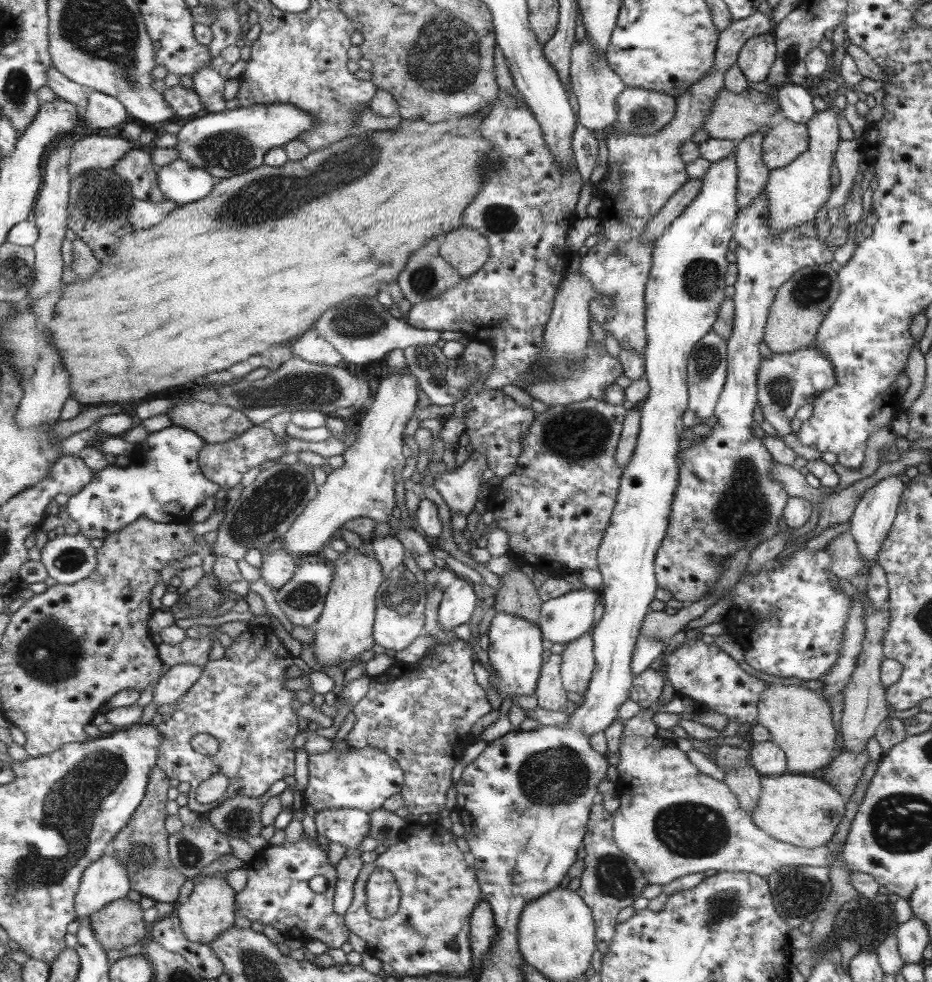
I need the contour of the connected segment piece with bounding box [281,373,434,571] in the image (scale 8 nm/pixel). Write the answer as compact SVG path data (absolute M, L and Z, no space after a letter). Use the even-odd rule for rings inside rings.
M393 373L381 379L369 409L357 425L357 438L342 452L343 464L333 469L325 479L323 485L316 487L316 497L308 502L306 508L297 517L291 530L284 536L284 547L291 556L299 561L300 558L321 553L321 545L328 542L335 531L341 530L341 525L347 520L365 516L376 523L386 522L396 530L395 538L403 545L404 550L416 552L414 559L422 570L431 570L434 559L429 555L432 542L416 528L409 528L403 522L392 519L393 485L405 464L401 456L401 432L405 428L407 418L415 412L417 400L417 386L407 373Z

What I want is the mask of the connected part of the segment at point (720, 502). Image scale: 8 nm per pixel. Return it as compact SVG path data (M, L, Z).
M763 192L749 207L736 213L733 224L733 240L737 242L734 250L737 276L733 285L734 315L730 339L726 341L726 360L728 361L727 379L724 383L716 412L717 424L711 427L711 433L700 437L696 443L691 441L687 449L678 452L678 486L672 503L672 512L668 530L660 548L656 552L655 577L659 588L671 593L673 599L681 602L698 603L707 589L713 587L717 578L723 572L721 559L730 556L740 548L755 548L760 542L767 540L777 528L777 521L782 518L788 493L778 482L770 478L772 456L764 447L761 439L755 438L751 431L751 414L757 404L757 376L762 357L757 351L757 345L763 340L764 328L767 323L768 311L772 306L781 284L792 278L792 274L803 267L827 264L831 260L831 252L825 243L817 239L817 228L814 221L803 223L799 227L787 229L781 235L773 235L767 227L769 205Z

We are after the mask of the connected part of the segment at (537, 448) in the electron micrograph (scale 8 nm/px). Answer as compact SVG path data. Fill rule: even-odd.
M587 399L578 403L556 404L547 406L546 410L536 413L535 420L525 431L525 436L521 438L521 452L517 458L516 470L511 476L507 475L501 478L499 485L491 485L488 488L488 496L483 502L482 510L491 512L492 526L502 528L507 533L508 538L508 555L514 557L514 561L518 565L529 565L534 571L549 572L555 574L557 570L562 572L576 572L585 568L596 568L596 550L599 548L601 539L604 536L604 528L608 526L609 519L612 516L613 507L616 504L616 496L619 494L620 476L623 474L621 464L617 464L616 448L620 443L620 433L623 431L623 416L625 416L624 407L621 405L611 406L605 400Z

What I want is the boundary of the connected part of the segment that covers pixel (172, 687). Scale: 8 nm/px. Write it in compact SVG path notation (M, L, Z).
M179 664L170 668L157 683L153 691L153 701L158 708L165 704L175 704L195 686L203 672L204 668L195 664Z

